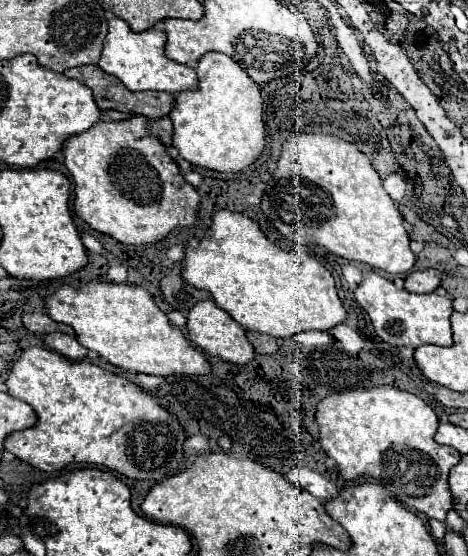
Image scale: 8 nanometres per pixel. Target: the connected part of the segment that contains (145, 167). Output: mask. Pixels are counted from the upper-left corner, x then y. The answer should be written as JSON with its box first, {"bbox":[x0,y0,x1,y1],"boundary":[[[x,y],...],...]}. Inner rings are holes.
{"bbox":[62,115,200,245],"boundary":[[[134,115],[124,121],[100,121],[86,133],[70,137],[62,153],[66,159],[64,163],[74,179],[74,211],[90,225],[90,229],[128,245],[156,245],[170,237],[178,227],[196,225],[200,195],[190,183],[186,183],[166,147],[148,133],[146,117]]]}

